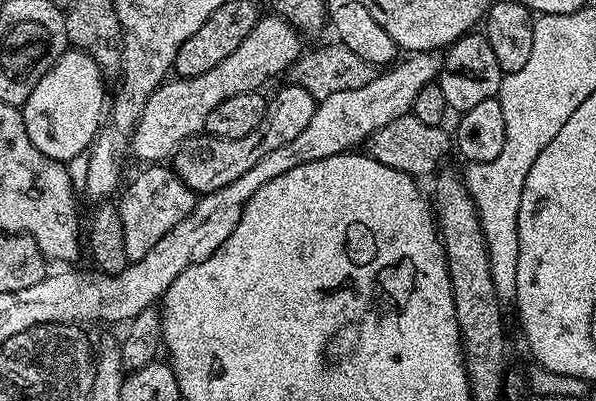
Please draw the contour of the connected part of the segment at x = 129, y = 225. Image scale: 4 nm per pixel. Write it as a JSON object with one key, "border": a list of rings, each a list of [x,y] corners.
{"border":[[[146,166],[142,173],[121,189],[116,200],[120,223],[124,225],[124,254],[127,261],[144,258],[168,230],[173,230],[179,222],[184,222],[192,214],[196,194],[174,173],[170,166]]]}

